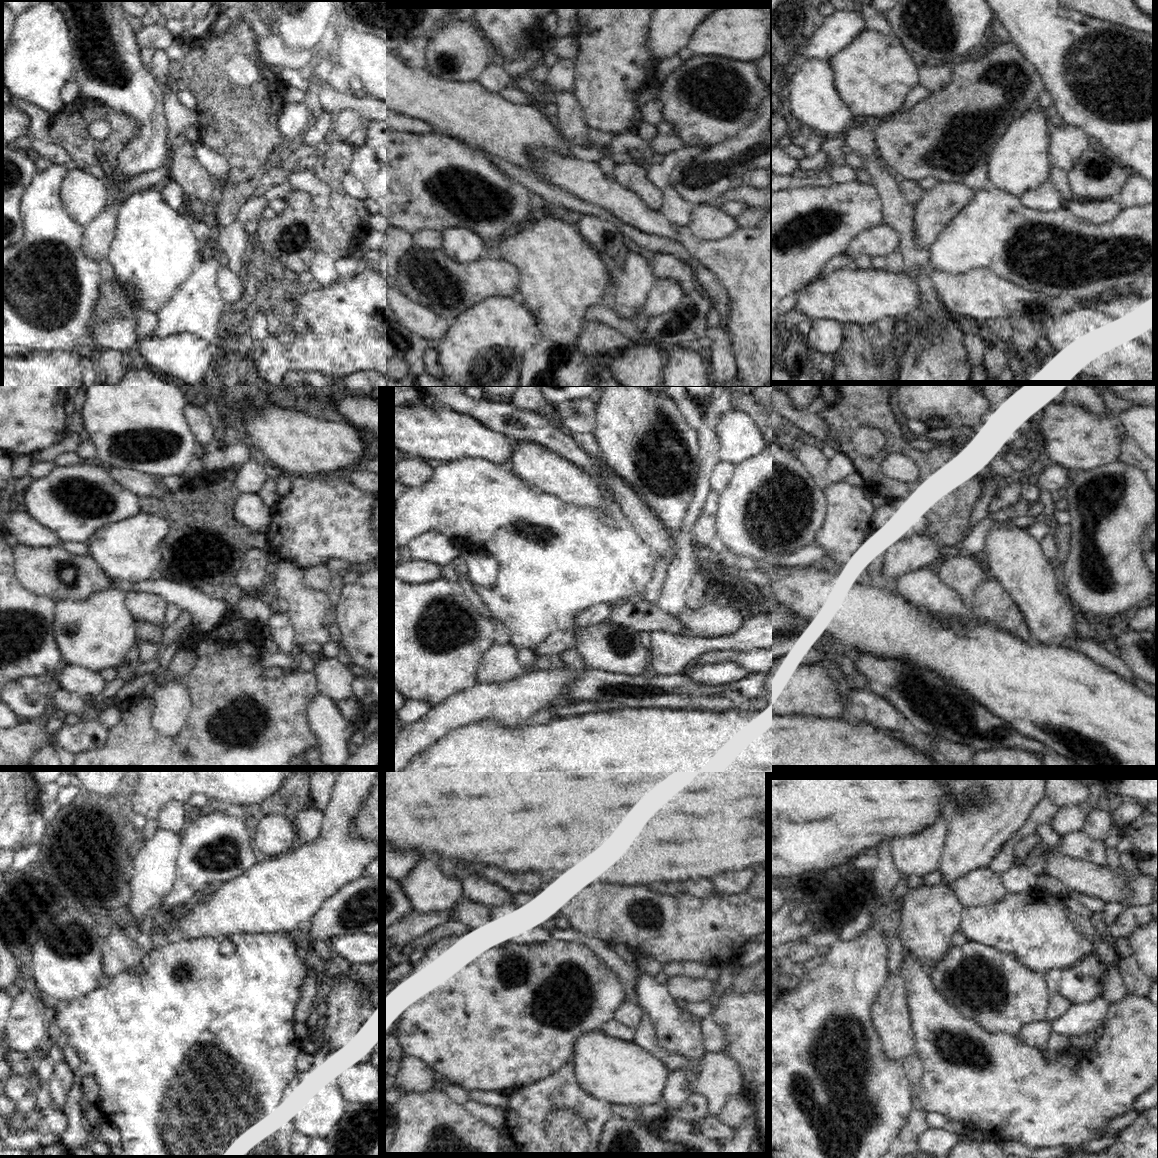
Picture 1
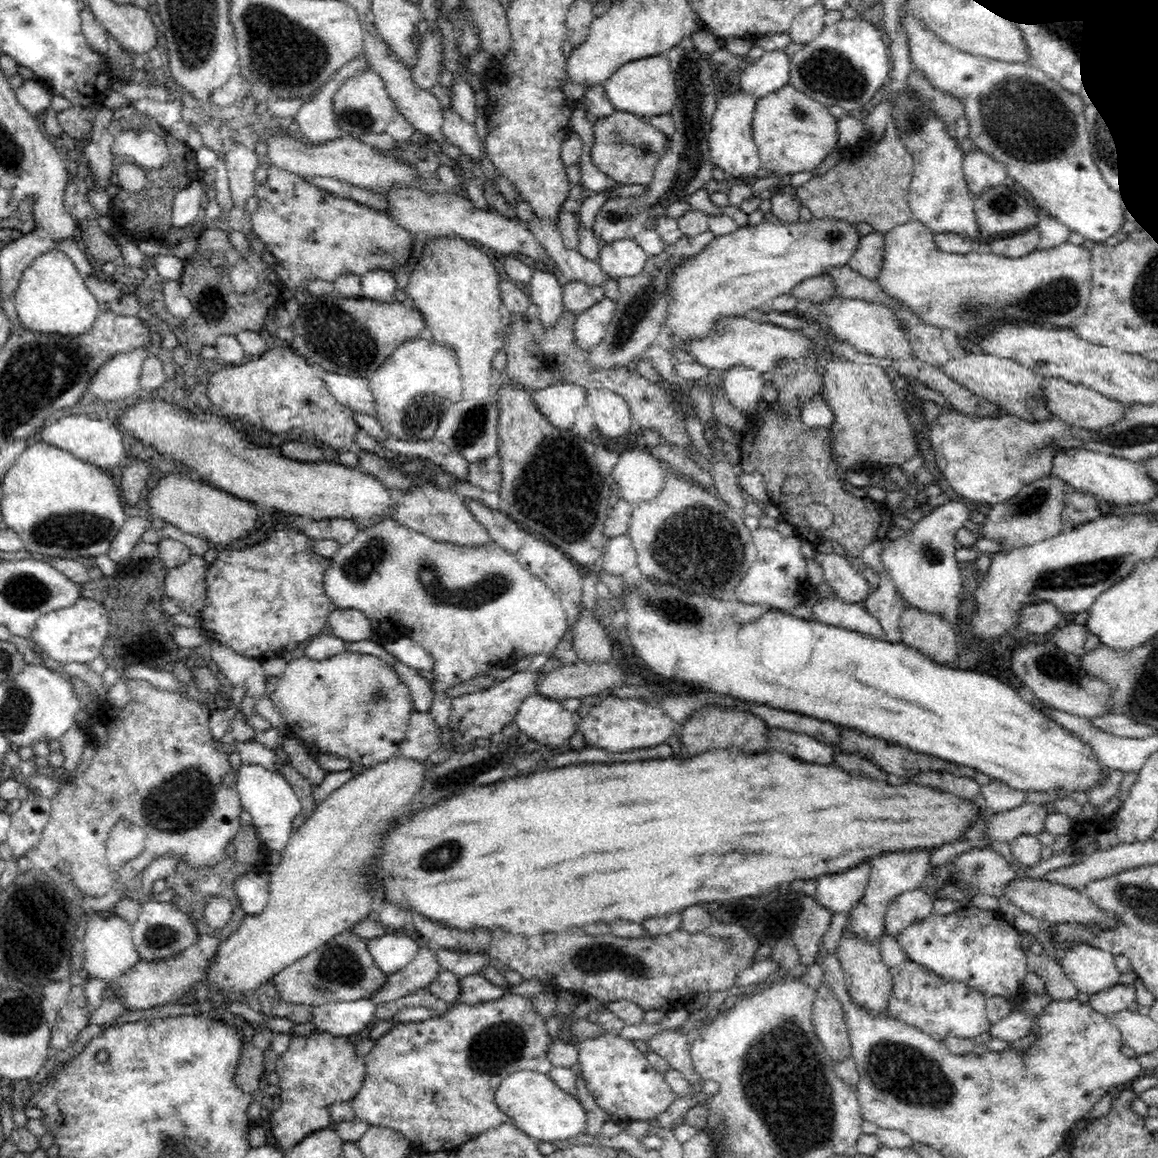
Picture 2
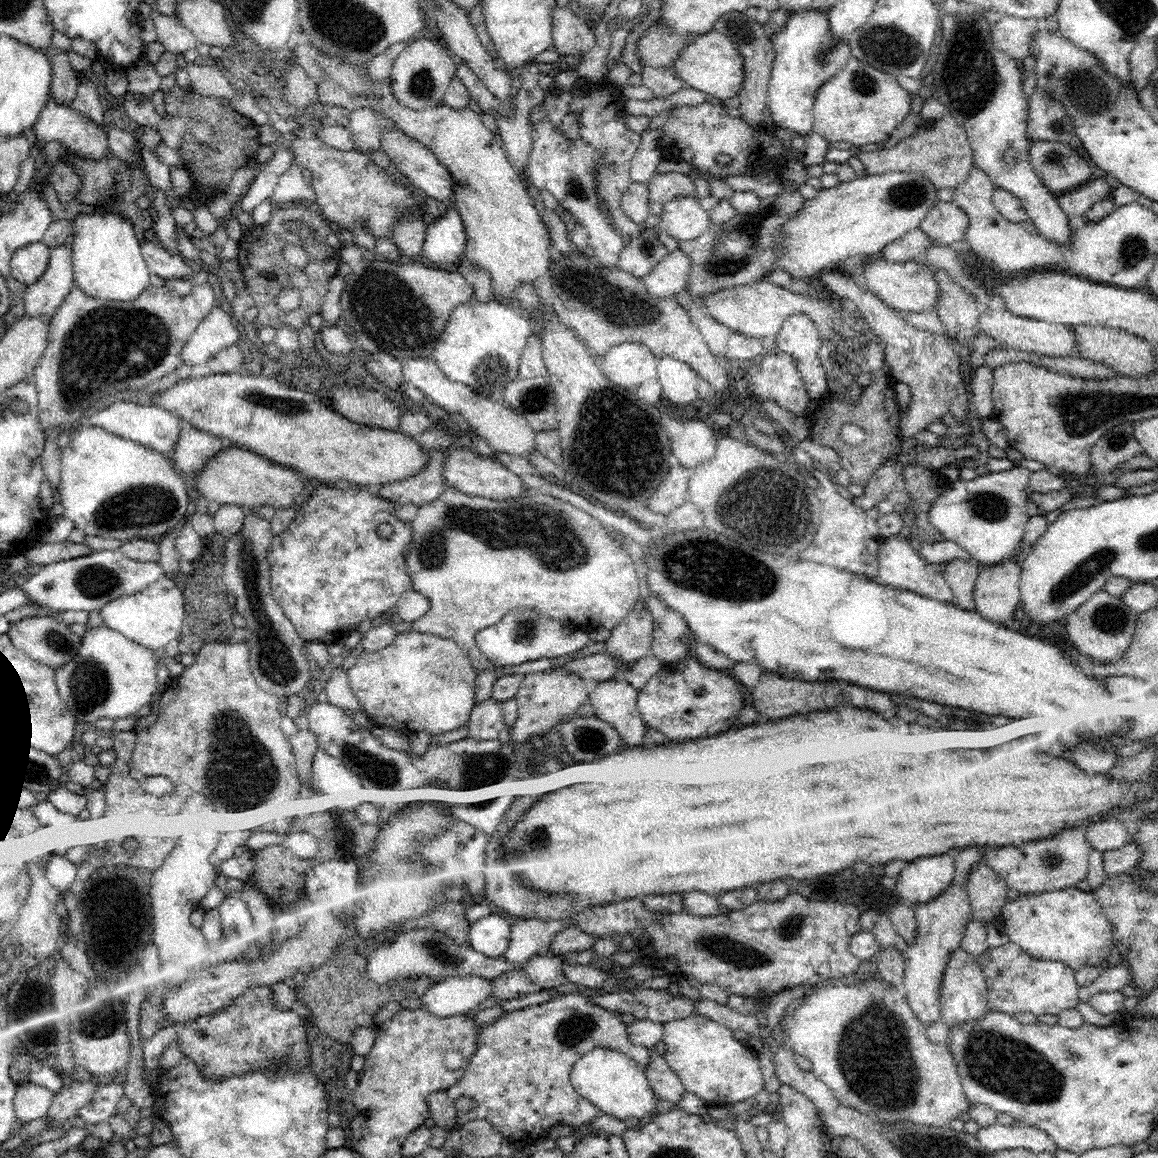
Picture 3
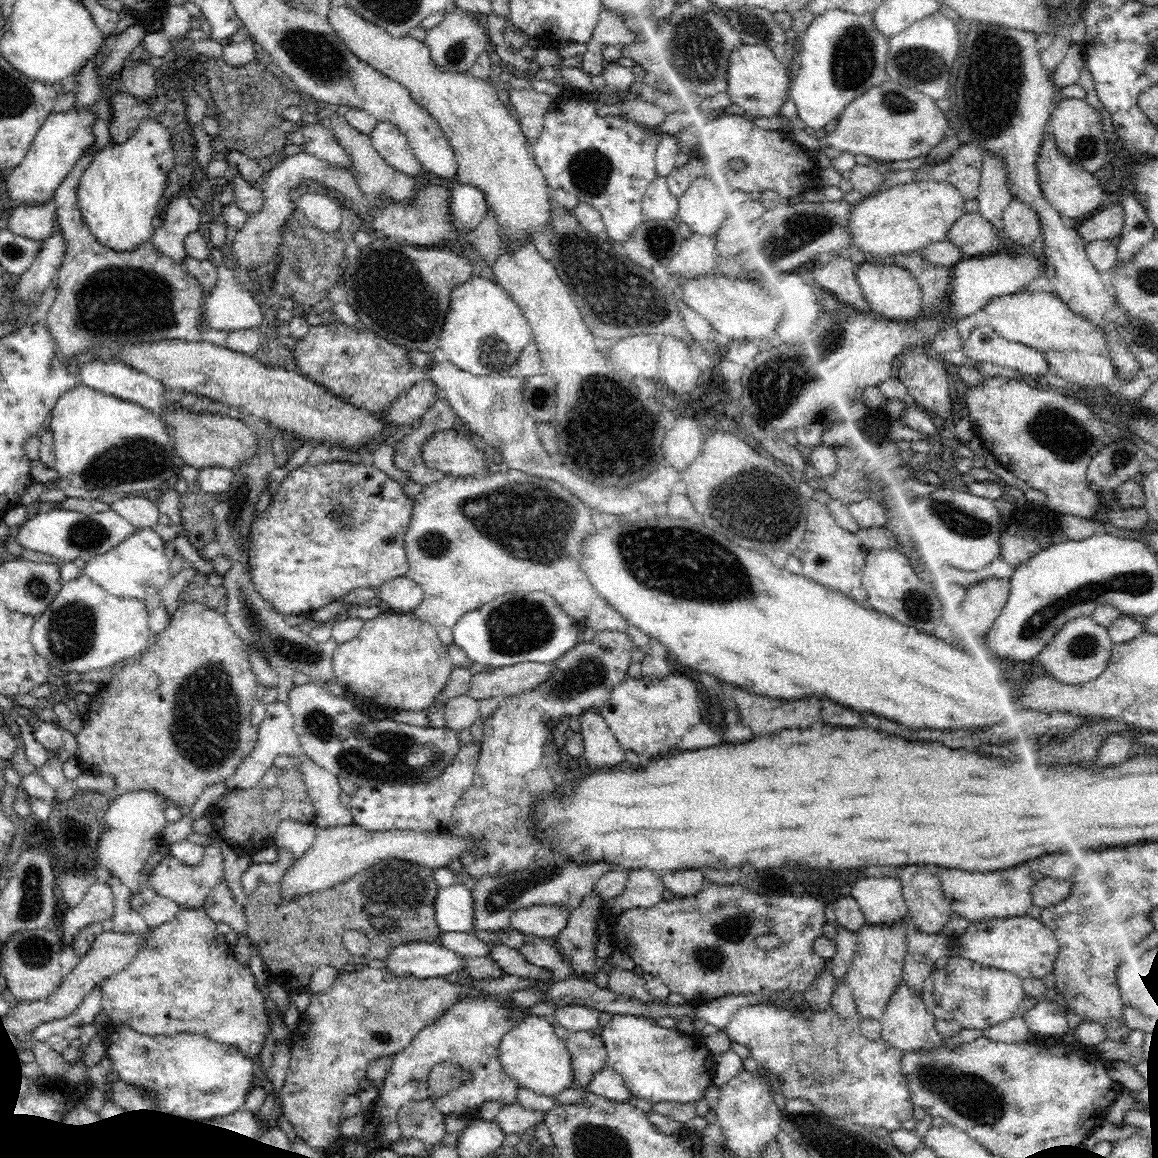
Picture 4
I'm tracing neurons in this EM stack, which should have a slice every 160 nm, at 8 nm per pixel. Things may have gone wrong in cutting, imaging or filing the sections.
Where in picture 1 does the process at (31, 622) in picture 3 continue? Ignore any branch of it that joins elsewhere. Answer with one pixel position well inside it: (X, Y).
(52, 573)

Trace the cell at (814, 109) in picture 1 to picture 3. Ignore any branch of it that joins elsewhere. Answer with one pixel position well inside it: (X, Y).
(807, 56)

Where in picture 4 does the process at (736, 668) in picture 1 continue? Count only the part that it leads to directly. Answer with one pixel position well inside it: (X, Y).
(646, 714)

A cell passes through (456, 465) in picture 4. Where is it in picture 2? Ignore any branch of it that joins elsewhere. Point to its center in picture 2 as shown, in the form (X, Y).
(438, 514)

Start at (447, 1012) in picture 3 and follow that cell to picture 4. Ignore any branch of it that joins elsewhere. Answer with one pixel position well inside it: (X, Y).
(413, 960)

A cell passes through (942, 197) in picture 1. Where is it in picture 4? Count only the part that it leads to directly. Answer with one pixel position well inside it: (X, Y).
(972, 234)

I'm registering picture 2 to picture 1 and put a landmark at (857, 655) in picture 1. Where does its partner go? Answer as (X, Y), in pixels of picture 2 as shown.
(781, 701)

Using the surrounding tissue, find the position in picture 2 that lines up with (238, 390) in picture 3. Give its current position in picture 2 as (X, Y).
(174, 407)

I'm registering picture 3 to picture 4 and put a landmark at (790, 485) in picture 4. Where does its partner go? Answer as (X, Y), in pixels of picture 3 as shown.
(796, 472)

